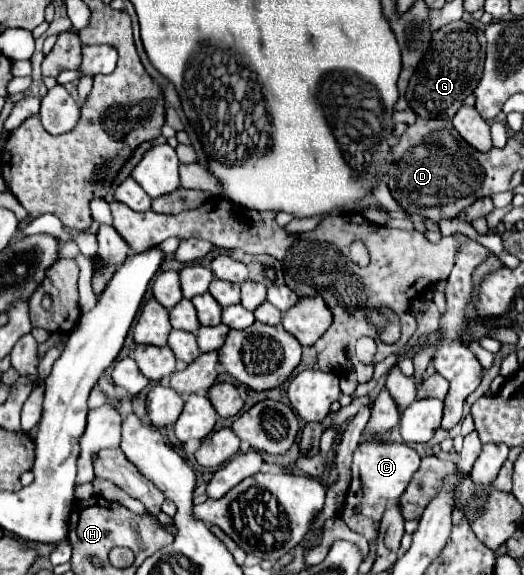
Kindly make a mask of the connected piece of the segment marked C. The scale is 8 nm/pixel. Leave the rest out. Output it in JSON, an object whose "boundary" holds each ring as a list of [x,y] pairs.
{"boundary":[[[376,438],[364,440],[353,454],[352,480],[346,494],[344,508],[338,514],[338,518],[344,524],[348,524],[350,530],[366,536],[368,542],[376,542],[378,524],[386,506],[392,506],[402,496],[418,466],[420,466],[420,456],[406,444],[378,442]]]}

